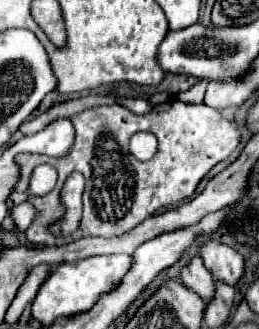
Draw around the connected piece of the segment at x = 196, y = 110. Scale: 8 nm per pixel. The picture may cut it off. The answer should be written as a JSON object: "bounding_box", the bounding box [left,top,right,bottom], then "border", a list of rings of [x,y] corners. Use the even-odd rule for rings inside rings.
{"bounding_box":[16,100,242,246],"border":[[[168,100],[166,104],[156,104],[146,116],[138,116],[128,108],[118,104],[100,106],[92,110],[84,110],[74,114],[72,124],[76,128],[76,140],[72,150],[62,158],[36,156],[26,154],[18,156],[18,164],[22,166],[20,182],[16,190],[26,192],[30,174],[38,164],[50,164],[58,170],[58,182],[54,190],[46,196],[30,196],[28,200],[40,210],[38,218],[26,230],[28,242],[34,246],[62,246],[86,236],[122,236],[142,224],[148,216],[154,216],[156,210],[174,206],[180,200],[190,198],[196,192],[200,180],[218,164],[224,162],[240,144],[242,132],[234,120],[224,118],[218,110],[208,108],[206,104],[184,104],[180,100]],[[156,124],[156,130],[154,130]],[[146,130],[154,132],[158,138],[158,152],[152,160],[140,162],[128,152],[128,140],[132,134]],[[96,142],[98,142],[98,172],[96,166]],[[70,172],[82,172],[86,178],[84,188],[84,214],[76,232],[68,236],[50,234],[48,226],[62,218],[62,202],[60,190]]]}

